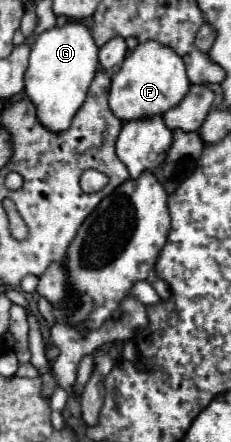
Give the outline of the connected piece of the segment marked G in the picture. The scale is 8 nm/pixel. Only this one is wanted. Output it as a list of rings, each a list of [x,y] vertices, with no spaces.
[[[68,21],[62,27],[42,31],[32,45],[30,65],[26,69],[26,95],[36,105],[36,115],[40,123],[44,123],[44,127],[48,127],[50,131],[66,131],[70,127],[72,117],[82,107],[96,71],[98,71],[98,45],[94,43],[90,29],[82,21]]]

